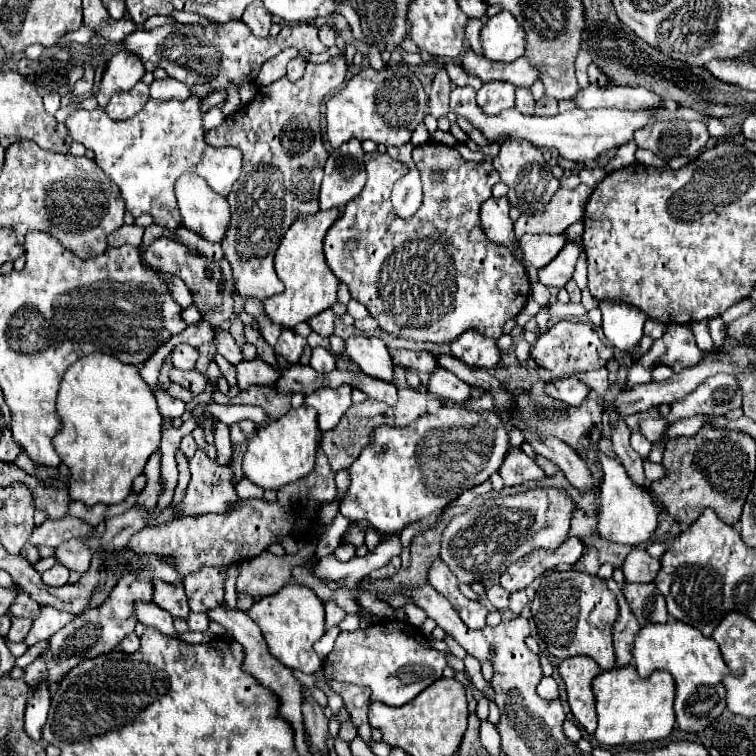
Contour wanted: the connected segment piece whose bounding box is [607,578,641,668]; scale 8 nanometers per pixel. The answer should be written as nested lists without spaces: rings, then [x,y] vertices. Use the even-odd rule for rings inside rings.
[[[609,578],[607,588],[617,596],[617,604],[619,604],[619,618],[613,626],[613,646],[615,646],[617,666],[623,668],[631,664],[631,640],[633,640],[633,634],[637,634],[637,628],[641,626],[639,622],[635,622],[631,608],[627,606],[627,600],[623,598],[621,586],[613,578]]]

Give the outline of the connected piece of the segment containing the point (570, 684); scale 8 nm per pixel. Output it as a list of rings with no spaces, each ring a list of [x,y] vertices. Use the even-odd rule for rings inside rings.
[[[587,656],[567,658],[559,664],[559,674],[567,686],[567,698],[575,720],[593,734],[597,728],[597,714],[595,714],[595,698],[591,690],[593,678],[601,672],[599,664]]]

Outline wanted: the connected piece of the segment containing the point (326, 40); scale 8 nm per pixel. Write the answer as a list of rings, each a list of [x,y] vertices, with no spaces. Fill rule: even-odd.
[[[319,26],[319,40],[325,44],[325,46],[333,46],[335,44],[335,38],[339,36],[339,32],[333,28],[333,26]]]

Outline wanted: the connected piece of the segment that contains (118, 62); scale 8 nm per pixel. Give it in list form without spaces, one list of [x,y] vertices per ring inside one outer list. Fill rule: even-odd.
[[[119,50],[107,62],[107,70],[103,74],[103,82],[97,98],[111,98],[111,94],[119,88],[133,88],[143,74],[145,74],[143,62],[139,62],[135,54],[127,54],[125,50]]]

